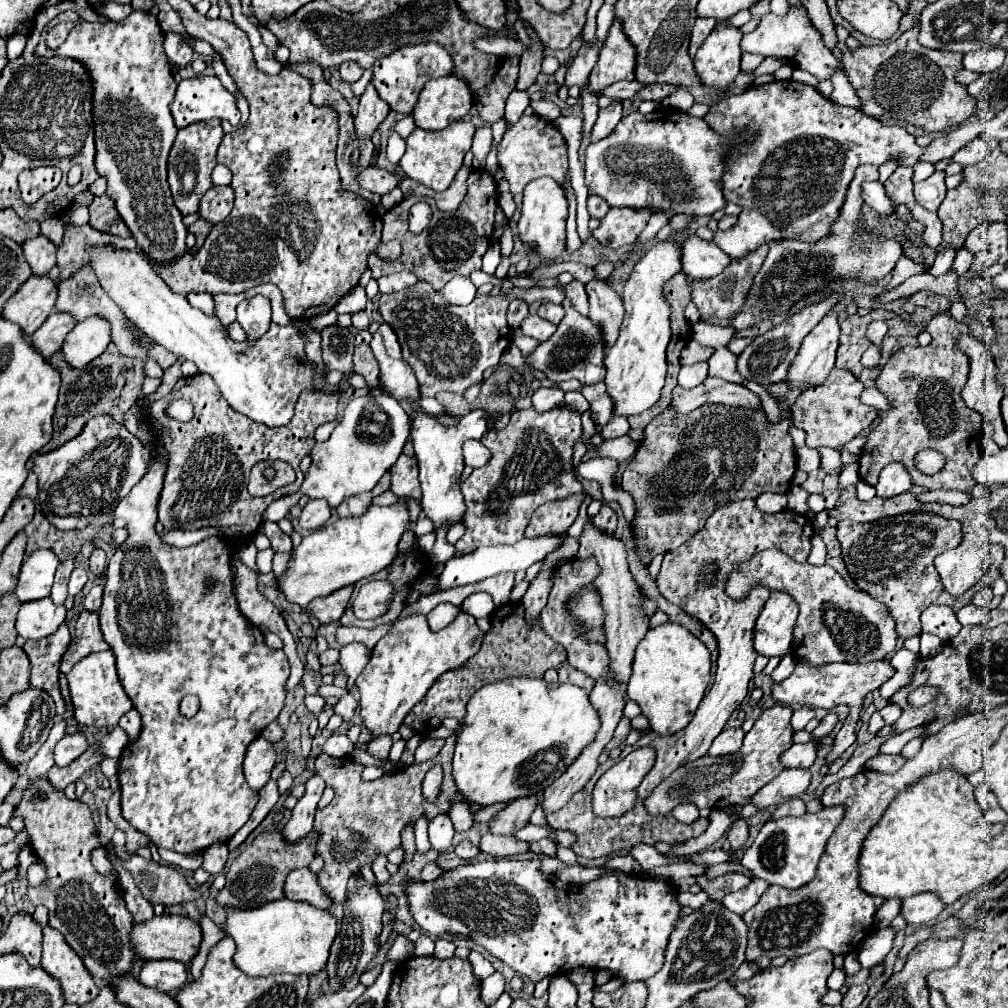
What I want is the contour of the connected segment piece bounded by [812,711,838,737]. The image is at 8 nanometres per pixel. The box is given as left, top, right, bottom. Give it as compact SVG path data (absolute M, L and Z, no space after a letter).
M828 713L822 721L820 721L820 725L812 731L812 737L824 737L824 735L830 735L830 731L834 729L834 725L838 723L838 713Z

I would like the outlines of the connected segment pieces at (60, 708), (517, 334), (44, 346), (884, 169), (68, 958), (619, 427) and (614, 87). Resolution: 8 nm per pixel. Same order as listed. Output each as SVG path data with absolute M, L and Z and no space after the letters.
M62 623L56 633L38 641L26 641L24 645L24 651L32 663L30 687L46 691L56 701L58 715L64 713L64 699L58 687L58 677L60 677L58 665L68 645L70 645L70 631L66 623Z
M514 331L512 343L521 350L524 357L527 357L530 353L532 353L539 342L524 335L521 331Z
M54 311L48 315L48 319L42 323L42 327L32 333L30 343L40 355L44 355L44 359L48 359L52 353L60 351L64 337L72 331L74 325L76 325L76 321L72 321L72 317L68 317L68 313Z
M890 159L890 161L882 163L882 165L878 167L878 173L880 173L878 181L880 181L880 183L884 183L884 181L886 181L886 179L892 175L892 171L894 171L898 165L900 165L900 161L898 161L898 159Z
M44 927L42 941L42 961L40 967L58 979L64 995L64 1003L74 1003L78 1007L90 1003L98 995L98 987L92 975L84 969L80 957L72 953L72 947L66 945L64 937L50 927Z
M613 416L600 432L605 441L626 435L630 430L628 419L622 416Z
M618 81L608 85L604 91L600 91L604 97L612 97L612 99L630 99L634 95L640 93L644 85L640 85L638 81Z

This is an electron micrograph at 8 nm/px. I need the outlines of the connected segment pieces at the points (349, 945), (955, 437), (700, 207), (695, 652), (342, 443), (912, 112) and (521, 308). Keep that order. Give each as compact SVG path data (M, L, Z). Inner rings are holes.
M352 875L348 881L348 901L344 903L344 917L338 927L338 935L330 949L328 959L328 983L330 989L350 989L360 983L360 975L366 965L378 951L378 937L382 931L382 913L386 909L386 901L378 891L380 883L370 883L362 875Z
M938 315L929 321L926 330L932 337L928 347L902 347L892 355L876 379L878 391L892 401L892 409L888 413L880 413L880 423L868 433L868 443L864 445L860 457L860 479L876 485L880 471L888 463L898 461L910 473L912 483L926 491L968 491L976 485L968 469L972 469L972 465L976 465L976 461L982 457L982 417L974 409L968 409L960 397L960 391L968 379L968 357L958 347L958 337L970 335L970 327L954 321L950 315ZM920 449L936 449L944 453L948 465L932 477L918 473L914 469L914 455Z
M636 111L622 117L616 129L608 137L604 137L598 143L590 143L586 147L586 157L584 157L586 187L590 195L602 197L610 207L664 211L668 219L680 213L688 213L696 217L712 215L714 211L726 205L726 199L722 201L722 175L726 171L726 161L732 157L732 151L740 143L746 143L750 139L752 135L748 135L744 129L740 129L732 137L720 135L704 119L696 119L688 113L668 111L668 119L666 119L664 115L650 117Z
M664 623L656 629L650 629L646 633L646 637L640 641L638 649L636 649L636 657L634 657L634 665L632 665L632 677L628 683L628 697L638 703L638 707L642 709L642 715L650 721L650 729L658 735L672 735L680 729L684 729L696 709L698 703L702 701L708 681L710 681L710 651L706 649L706 645L696 639L690 631L686 631L682 625L676 623Z
M372 393L358 397L358 399L352 399L346 405L344 419L334 427L330 439L324 443L316 443L312 447L312 451L310 451L312 463L310 463L308 471L304 473L304 483L300 487L300 495L308 497L308 499L322 497L328 501L330 509L336 509L350 495L358 495L358 493L372 489L380 481L380 477L398 461L408 437L410 437L408 415L396 399L386 397L386 395L372 395Z
M918 27L908 29L892 43L880 43L876 47L858 47L858 49L846 49L842 51L842 65L846 69L848 81L854 85L860 101L862 111L874 119L878 119L884 125L916 125L924 131L944 131L948 127L964 123L976 107L976 99L972 99L966 91L966 85L960 85L954 81L956 73L962 67L962 53L952 51L938 51L928 49L918 43Z
M524 302L518 304L517 309L507 310L507 322L509 327L514 330L520 327L521 322L528 316L529 310L528 305Z

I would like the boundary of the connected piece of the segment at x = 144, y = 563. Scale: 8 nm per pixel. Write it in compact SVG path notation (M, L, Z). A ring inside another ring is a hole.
M160 457L160 461L150 461L148 473L142 477L142 481L136 487L132 487L132 491L118 503L118 507L114 511L116 517L122 517L126 521L126 529L128 529L130 537L128 537L128 541L124 541L116 549L116 553L112 555L112 559L108 563L106 585L104 585L104 603L102 603L102 609L98 615L100 615L100 627L102 627L104 641L110 645L110 649L114 651L114 657L116 657L118 679L120 679L124 691L128 693L130 701L134 703L134 709L142 717L142 731L140 731L138 739L130 741L118 759L118 779L120 779L120 791L122 791L122 815L134 829L148 835L156 847L166 847L166 849L172 849L176 853L188 855L188 853L202 853L214 843L226 843L250 819L252 809L258 803L258 793L254 789L250 789L246 779L244 779L244 773L242 773L244 753L246 753L246 747L260 735L260 731L270 721L274 721L278 717L278 713L282 711L284 697L286 697L286 681L290 675L290 665L288 665L284 651L270 649L264 643L262 631L258 627L254 627L240 613L236 597L232 593L232 573L230 573L232 551L222 537L208 537L208 539L204 539L192 547L186 547L186 549L170 547L170 545L164 545L160 541L158 533L154 531L154 523L156 523L156 507L158 507L162 481L164 481L164 461ZM208 577L214 581L212 589L206 589ZM184 695L198 695L198 699L200 699L200 711L192 719L180 715L178 707L180 707L180 701Z

